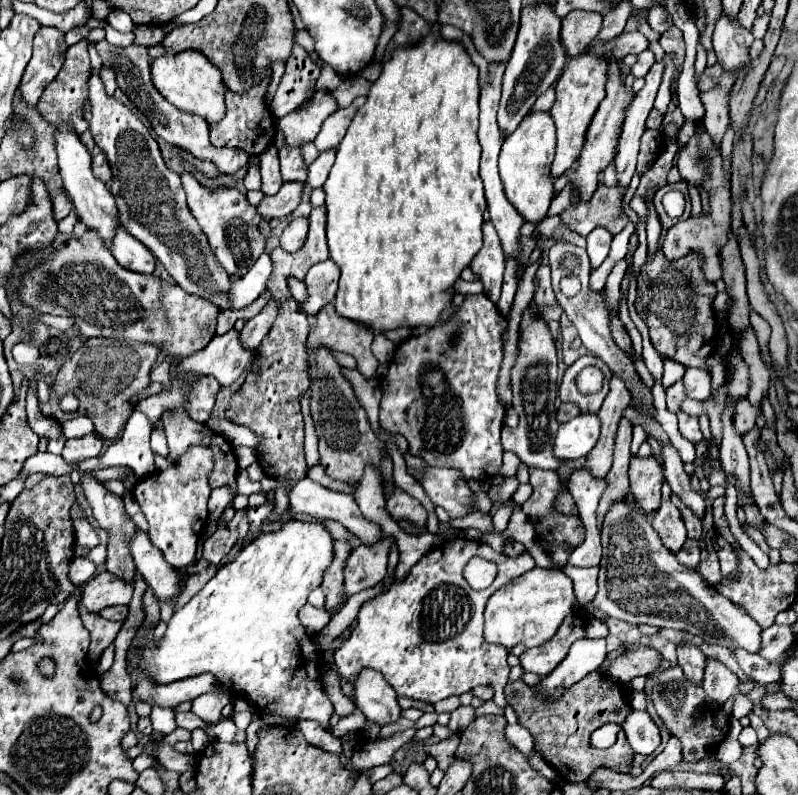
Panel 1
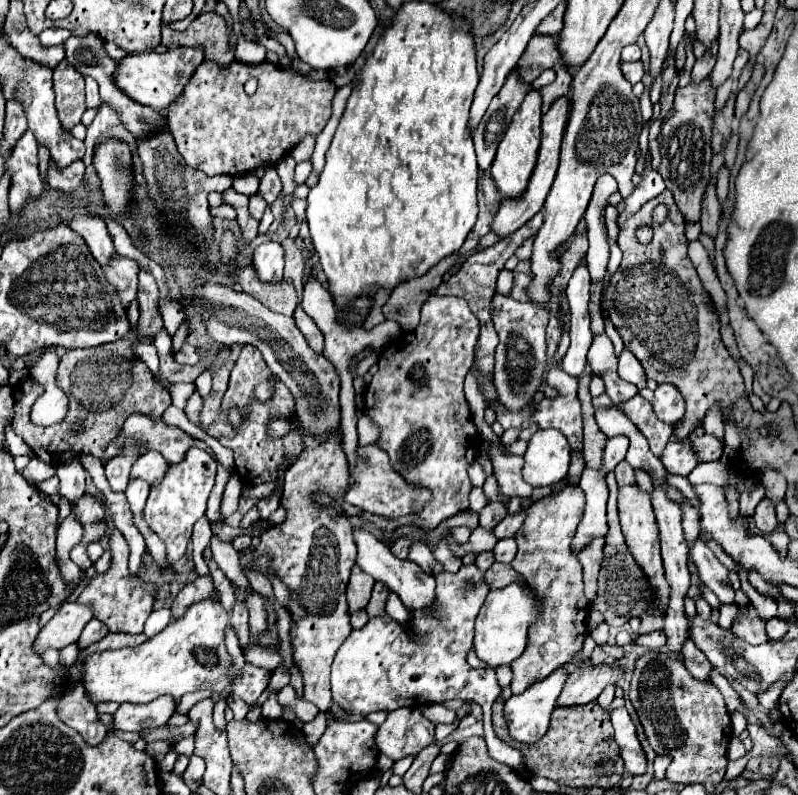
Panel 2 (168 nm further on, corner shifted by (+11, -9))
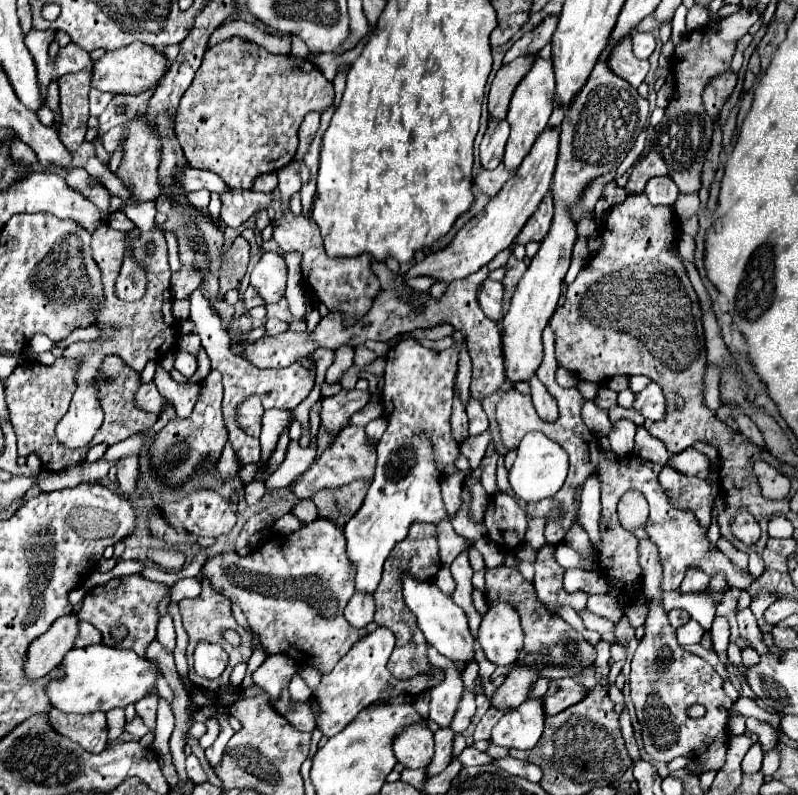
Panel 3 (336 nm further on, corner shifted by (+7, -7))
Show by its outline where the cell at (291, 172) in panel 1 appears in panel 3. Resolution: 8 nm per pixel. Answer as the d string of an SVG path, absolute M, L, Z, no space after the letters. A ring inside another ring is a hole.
M233 189L229 193L223 193L221 201L223 201L221 207L223 223L229 227L239 227L253 213L267 209L273 203L273 193L255 193L245 189L239 195L239 189Z

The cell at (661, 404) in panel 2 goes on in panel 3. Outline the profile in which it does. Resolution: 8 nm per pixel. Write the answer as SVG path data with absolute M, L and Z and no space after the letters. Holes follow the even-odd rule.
M651 383L647 389L643 389L637 395L637 401L633 407L639 409L645 415L645 419L659 421L661 417L665 417L665 411L667 411L663 389L657 383Z

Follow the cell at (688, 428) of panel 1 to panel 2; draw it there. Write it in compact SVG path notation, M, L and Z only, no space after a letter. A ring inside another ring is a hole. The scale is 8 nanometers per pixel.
M669 441L661 453L661 463L669 473L687 477L697 465L697 459L693 459L693 451L689 451L685 441Z

